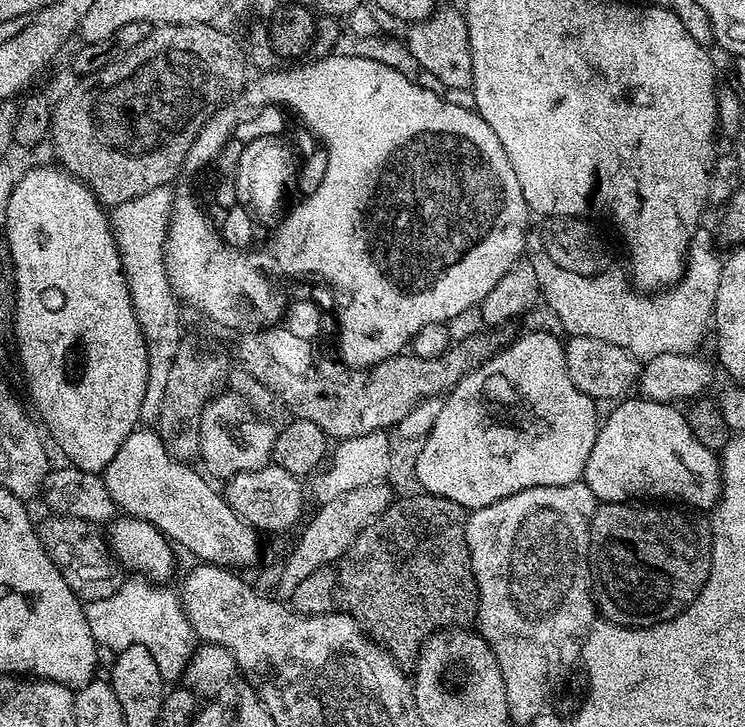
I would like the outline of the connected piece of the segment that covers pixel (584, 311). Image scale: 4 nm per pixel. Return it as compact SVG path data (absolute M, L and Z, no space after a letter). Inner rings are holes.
M707 226L694 230L694 238L690 238L690 246L684 266L684 275L677 284L671 288L655 294L641 294L630 287L629 281L615 276L607 270L595 276L574 274L574 270L562 270L554 258L550 258L545 237L529 231L526 241L526 259L530 266L534 266L534 274L538 277L538 286L543 303L548 303L550 311L556 315L556 320L565 328L568 336L585 336L586 338L599 338L602 342L610 342L610 346L622 346L631 356L641 362L652 360L658 354L692 354L701 347L703 338L710 332L710 325L714 320L716 311L716 291L720 281L722 256L716 253L718 236Z

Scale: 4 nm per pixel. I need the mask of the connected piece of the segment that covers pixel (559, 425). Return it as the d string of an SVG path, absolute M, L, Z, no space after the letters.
M548 332L518 337L509 348L501 347L482 366L463 376L443 399L442 414L416 456L416 480L427 495L445 496L466 510L475 510L534 486L566 486L583 477L586 458L596 441L598 404L570 382L564 344L558 337Z

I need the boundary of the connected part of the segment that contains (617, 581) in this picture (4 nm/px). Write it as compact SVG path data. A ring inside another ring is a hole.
M601 503L589 524L590 571L595 607L603 619L623 628L649 628L672 620L684 611L712 572L712 530L707 523L691 520L680 512L671 512L668 506L637 506L635 503Z

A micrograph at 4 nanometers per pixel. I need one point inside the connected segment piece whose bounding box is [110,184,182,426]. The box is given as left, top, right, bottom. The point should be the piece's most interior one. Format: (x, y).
(140, 227)

